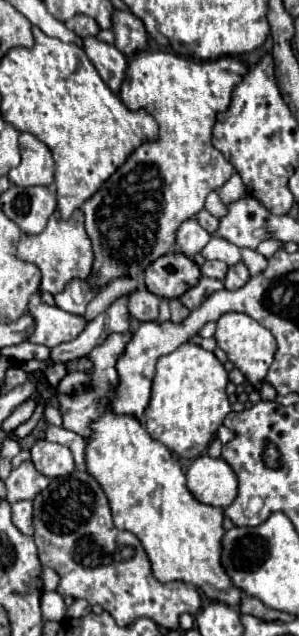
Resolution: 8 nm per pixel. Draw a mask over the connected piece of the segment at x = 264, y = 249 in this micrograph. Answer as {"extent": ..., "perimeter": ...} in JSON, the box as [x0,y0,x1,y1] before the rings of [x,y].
{"extent":[257,240,281,258],"perimeter":[[[265,240],[265,242],[261,242],[257,246],[257,252],[261,252],[265,258],[271,258],[279,248],[281,248],[281,242],[277,242],[277,240]]]}

